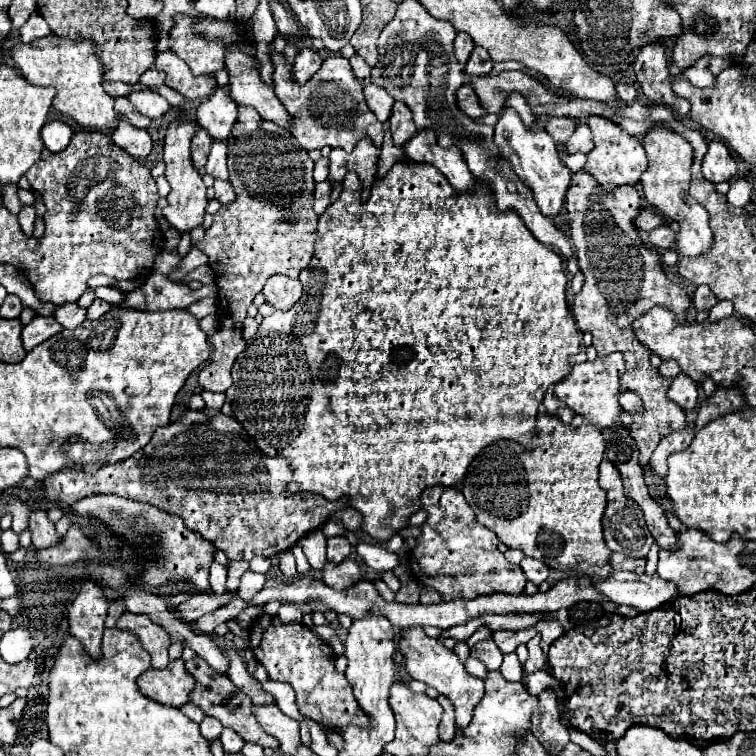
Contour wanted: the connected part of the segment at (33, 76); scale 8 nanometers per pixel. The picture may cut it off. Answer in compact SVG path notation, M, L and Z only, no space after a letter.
M46 36L32 44L16 44L12 48L12 58L24 78L34 86L54 86L58 92L52 106L60 112L70 116L76 124L88 130L104 130L116 128L118 112L114 110L114 98L108 96L100 84L104 68L100 58L96 56L96 44L88 40L64 40L58 36Z

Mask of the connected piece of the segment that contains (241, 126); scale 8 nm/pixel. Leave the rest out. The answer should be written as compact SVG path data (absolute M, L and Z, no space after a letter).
M246 106L238 108L238 122L234 124L228 142L228 170L230 182L236 190L236 200L214 214L214 224L206 230L204 240L196 244L196 248L206 252L210 258L208 264L216 276L220 306L220 330L210 336L210 344L214 348L212 360L202 368L198 378L200 386L210 392L224 392L232 384L232 364L246 346L242 338L246 308L272 274L298 278L300 270L304 270L312 260L318 224L318 216L312 210L314 162L308 158L308 152L300 148L288 132L272 122L260 120L256 110L246 110Z

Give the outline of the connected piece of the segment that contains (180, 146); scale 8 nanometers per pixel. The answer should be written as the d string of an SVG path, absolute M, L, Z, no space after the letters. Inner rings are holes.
M176 120L170 124L170 128L166 130L166 142L164 142L164 162L166 162L166 180L170 182L172 190L168 194L168 206L162 210L164 218L180 232L190 232L192 228L200 226L204 222L204 208L208 204L206 198L206 186L198 174L198 170L194 168L192 160L190 160L190 140L196 132L196 126L192 122L182 122Z

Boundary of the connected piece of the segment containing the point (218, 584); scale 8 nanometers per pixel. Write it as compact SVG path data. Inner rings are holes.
M218 562L210 568L210 590L212 594L224 594L226 592L226 568Z

